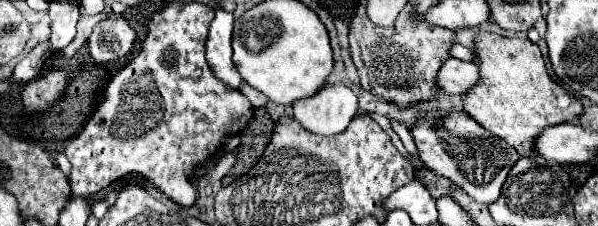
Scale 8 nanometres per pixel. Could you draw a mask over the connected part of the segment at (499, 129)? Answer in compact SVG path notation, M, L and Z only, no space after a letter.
M480 32L474 38L474 62L480 68L480 80L464 96L464 112L494 136L506 140L520 156L534 156L534 138L552 124L572 122L582 114L582 104L556 84L542 60L538 44L522 38L504 38Z

